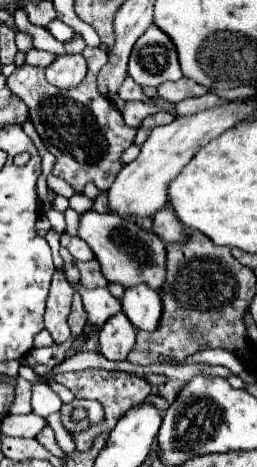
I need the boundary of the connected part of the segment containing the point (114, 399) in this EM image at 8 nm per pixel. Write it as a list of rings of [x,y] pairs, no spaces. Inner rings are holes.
[[[83,369],[83,371],[73,371],[73,373],[59,373],[55,377],[57,383],[69,387],[75,397],[83,397],[83,399],[95,399],[103,405],[103,411],[105,411],[105,419],[97,425],[97,427],[89,427],[85,429],[85,433],[75,433],[73,435],[73,441],[75,441],[75,447],[77,451],[87,451],[93,443],[93,439],[97,437],[97,433],[103,433],[103,431],[109,431],[111,427],[107,425],[115,425],[119,421],[119,417],[131,409],[133,405],[145,401],[147,395],[151,395],[153,387],[149,383],[145,383],[139,375],[131,375],[131,373],[125,373],[125,371],[105,371],[105,369]]]

